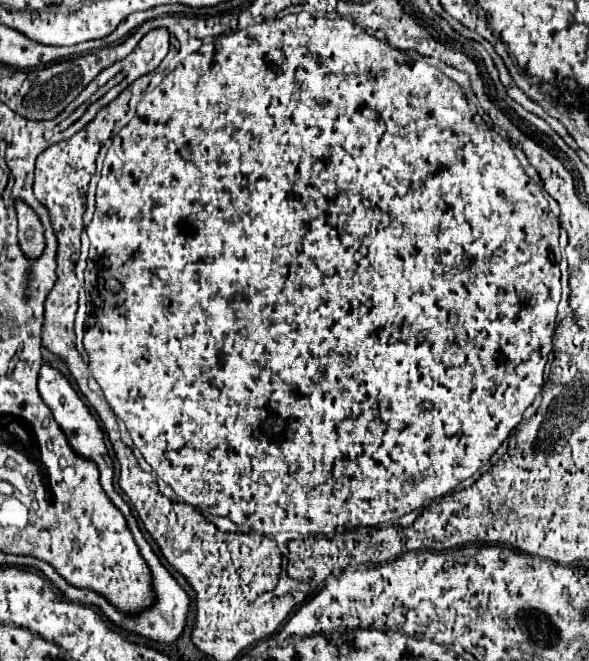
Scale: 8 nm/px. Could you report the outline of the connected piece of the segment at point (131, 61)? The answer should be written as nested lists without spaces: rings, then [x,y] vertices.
[[[165,27],[149,31],[139,41],[135,51],[123,61],[125,73],[131,73],[131,83],[137,77],[155,71],[167,53],[169,53],[169,31]]]

